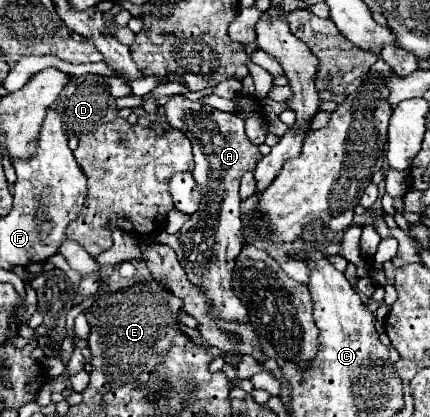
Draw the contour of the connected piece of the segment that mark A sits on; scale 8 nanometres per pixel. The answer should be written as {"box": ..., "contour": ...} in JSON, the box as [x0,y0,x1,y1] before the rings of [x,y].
{"box":[156,95,262,323],"contour":[[[176,95],[166,103],[166,121],[170,127],[180,129],[192,141],[194,147],[194,171],[192,177],[200,185],[202,203],[198,211],[182,225],[178,235],[166,235],[160,231],[156,241],[170,245],[182,269],[186,271],[188,281],[198,287],[204,297],[212,303],[210,317],[222,321],[250,323],[246,307],[234,293],[232,271],[238,253],[242,251],[242,221],[240,221],[240,197],[238,185],[246,171],[254,171],[256,163],[262,159],[262,153],[254,143],[248,141],[244,133],[244,121],[234,113],[224,113],[204,105],[200,99],[190,101],[184,95]]]}

